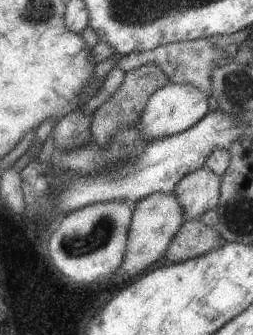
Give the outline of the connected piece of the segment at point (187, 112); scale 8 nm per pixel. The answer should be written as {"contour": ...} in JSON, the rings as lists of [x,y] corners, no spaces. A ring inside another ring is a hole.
{"contour":[[[169,82],[150,95],[142,118],[137,122],[137,127],[143,127],[143,135],[147,137],[147,141],[177,135],[205,117],[205,114],[209,112],[207,107],[209,96],[199,91],[199,87],[193,87],[191,83],[173,84]]]}

